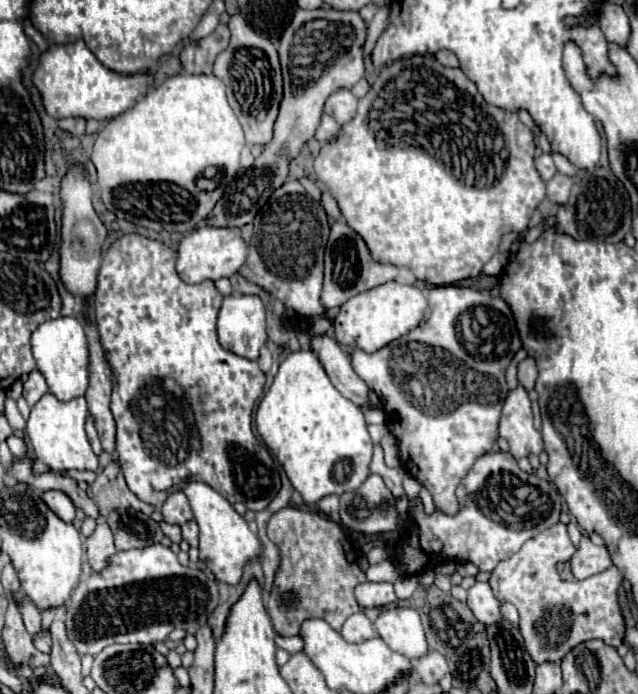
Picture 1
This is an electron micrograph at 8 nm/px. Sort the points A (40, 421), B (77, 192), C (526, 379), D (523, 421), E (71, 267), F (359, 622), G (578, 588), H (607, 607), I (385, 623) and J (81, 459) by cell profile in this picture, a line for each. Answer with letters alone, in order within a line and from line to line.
A J
B E
C
D
F
G H
I

